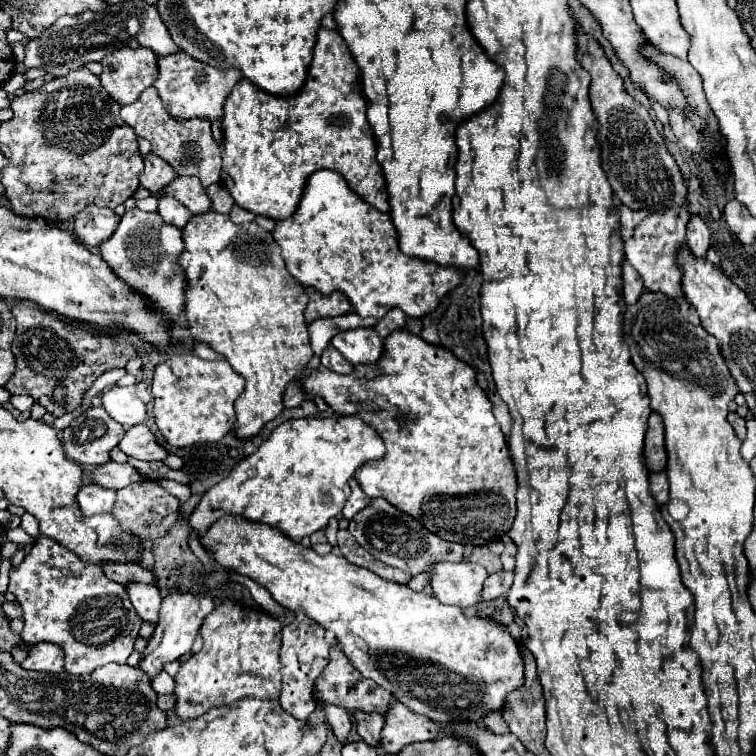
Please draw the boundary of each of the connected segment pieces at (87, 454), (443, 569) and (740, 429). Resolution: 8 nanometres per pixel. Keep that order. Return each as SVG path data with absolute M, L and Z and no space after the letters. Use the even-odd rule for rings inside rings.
M89 408L63 430L63 448L67 458L77 464L99 466L111 460L109 452L121 442L123 434L123 426L103 408Z
M437 562L429 568L429 572L433 572L431 588L443 604L473 608L479 602L483 602L481 590L483 582L489 576L483 566L471 562L459 562L459 564Z
M729 412L727 420L729 420L729 424L733 426L735 434L737 434L741 440L745 440L745 434L747 434L747 430L745 430L745 420L743 420L743 418L739 418L735 412Z

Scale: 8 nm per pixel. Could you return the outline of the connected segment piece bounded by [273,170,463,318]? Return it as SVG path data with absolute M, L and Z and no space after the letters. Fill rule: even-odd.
M317 170L309 176L297 212L287 220L279 220L273 236L283 248L283 258L291 276L295 276L303 286L313 286L325 294L343 292L361 318L381 318L393 308L403 310L411 318L423 318L425 314L435 312L443 296L463 282L463 270L459 268L439 266L429 260L405 256L399 250L397 230L389 214L379 212L359 198L351 188L347 188L347 182L335 170Z

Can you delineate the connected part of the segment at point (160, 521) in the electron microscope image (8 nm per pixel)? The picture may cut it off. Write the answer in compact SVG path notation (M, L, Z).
M141 482L117 490L117 499L111 513L123 524L125 530L137 534L141 540L147 542L161 538L169 530L169 526L177 520L177 512L179 512L179 500L175 496L159 488L159 484L155 482Z

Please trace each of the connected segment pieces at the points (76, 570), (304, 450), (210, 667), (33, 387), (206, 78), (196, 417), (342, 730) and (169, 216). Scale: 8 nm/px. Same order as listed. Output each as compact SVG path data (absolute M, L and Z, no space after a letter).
M41 536L25 560L11 568L9 572L9 592L17 596L23 608L23 632L21 638L33 646L39 642L59 644L65 652L65 670L69 674L91 674L95 668L105 666L109 662L125 664L129 654L133 652L135 640L139 636L139 628L143 620L139 620L129 596L127 588L109 580L101 566L87 564L75 556L75 552L63 548L59 542Z
M313 416L313 418L287 420L273 430L273 434L257 448L257 452L243 458L225 480L221 480L219 484L215 484L205 492L199 506L191 514L191 528L197 534L203 534L215 520L223 518L225 514L233 514L245 520L263 522L273 528L279 528L291 540L301 542L305 536L323 530L329 518L341 512L351 492L347 482L355 474L355 470L383 456L385 456L385 446L381 436L357 416L333 416L333 418Z
M233 600L219 604L203 620L203 648L185 660L175 676L175 710L179 718L193 720L215 706L247 696L277 700L281 694L281 632L283 624L267 612L245 608Z
M29 300L11 306L17 318L17 334L13 340L13 354L17 360L15 376L7 382L9 394L29 394L53 416L73 412L91 384L109 368L125 368L127 360L135 358L135 346L129 342L115 342L105 328L79 326L57 312L47 312Z
M183 50L175 52L173 56L161 56L159 60L159 78L155 82L157 94L167 108L169 116L175 120L189 120L189 118L207 118L209 122L221 122L223 118L223 104L231 94L233 86L243 78L243 74L235 68L217 70L209 64L203 64Z
M195 354L171 356L157 364L153 374L155 420L167 442L175 448L221 440L235 422L233 404L245 388L245 380L233 372L227 360L207 362Z
M319 702L325 710L327 722L336 738L344 745L348 742L348 734L352 728L351 716L344 708Z
M165 196L159 200L159 214L163 216L163 220L167 220L177 228L185 228L187 222L193 218L193 214L179 200L171 196Z

